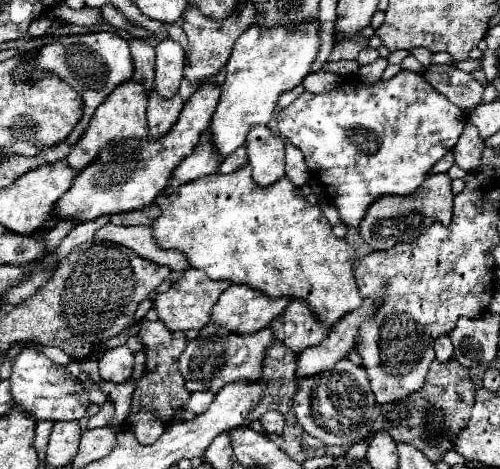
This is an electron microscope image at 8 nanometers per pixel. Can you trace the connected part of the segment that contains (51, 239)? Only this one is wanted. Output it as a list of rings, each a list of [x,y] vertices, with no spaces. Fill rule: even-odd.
[[[65,220],[65,222],[59,222],[53,230],[49,230],[47,234],[45,234],[45,244],[47,244],[47,252],[51,252],[57,244],[59,244],[59,240],[71,230],[75,226],[75,222],[71,222],[71,220]]]

